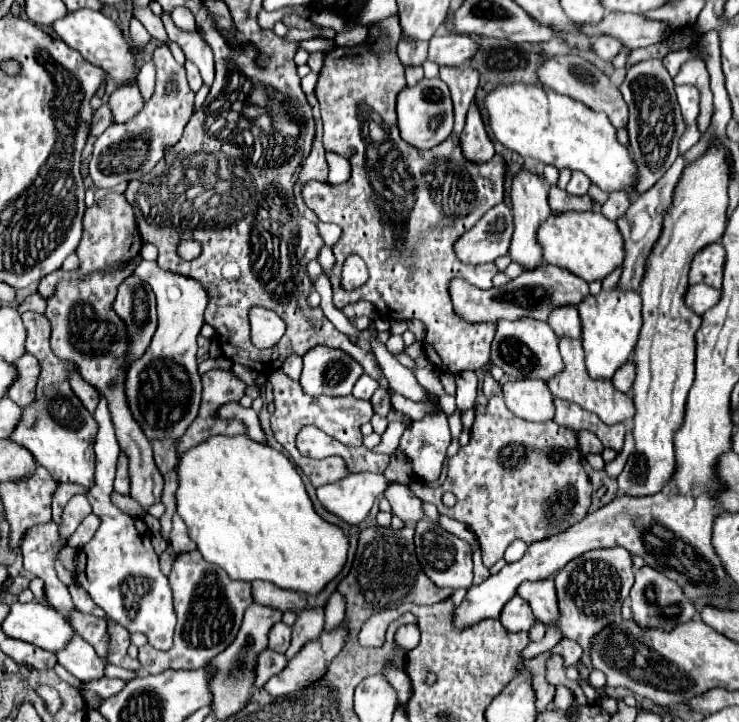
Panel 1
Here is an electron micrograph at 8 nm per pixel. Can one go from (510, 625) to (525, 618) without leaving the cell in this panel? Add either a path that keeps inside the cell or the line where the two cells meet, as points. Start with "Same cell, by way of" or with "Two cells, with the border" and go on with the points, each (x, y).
Same cell, by way of (517, 622)

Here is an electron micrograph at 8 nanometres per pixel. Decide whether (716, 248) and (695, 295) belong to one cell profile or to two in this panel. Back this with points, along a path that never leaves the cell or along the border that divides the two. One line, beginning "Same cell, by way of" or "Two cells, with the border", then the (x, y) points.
Two cells, with the border (689, 285), (704, 283), (708, 284), (708, 286), (711, 286), (712, 288), (720, 289)

